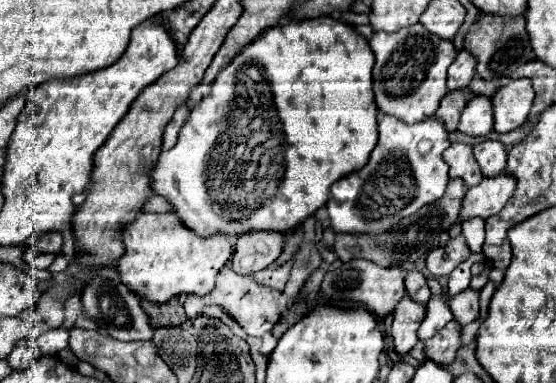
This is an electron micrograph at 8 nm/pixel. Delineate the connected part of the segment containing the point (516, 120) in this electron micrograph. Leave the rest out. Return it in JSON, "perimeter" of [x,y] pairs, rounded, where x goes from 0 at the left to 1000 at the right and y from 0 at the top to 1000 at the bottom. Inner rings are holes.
{"perimeter":[[[951,204],[915,209],[887,251],[887,308],[894,345],[919,345],[933,334],[959,277],[959,225]]]}

